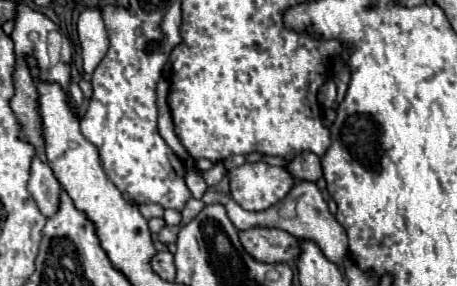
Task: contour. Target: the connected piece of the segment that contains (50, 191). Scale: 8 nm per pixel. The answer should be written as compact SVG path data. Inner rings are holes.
M38 157L32 159L28 191L34 197L38 209L46 217L50 217L56 211L56 201L60 197L60 185L58 185L58 179L54 177L52 169L46 163L42 163Z

